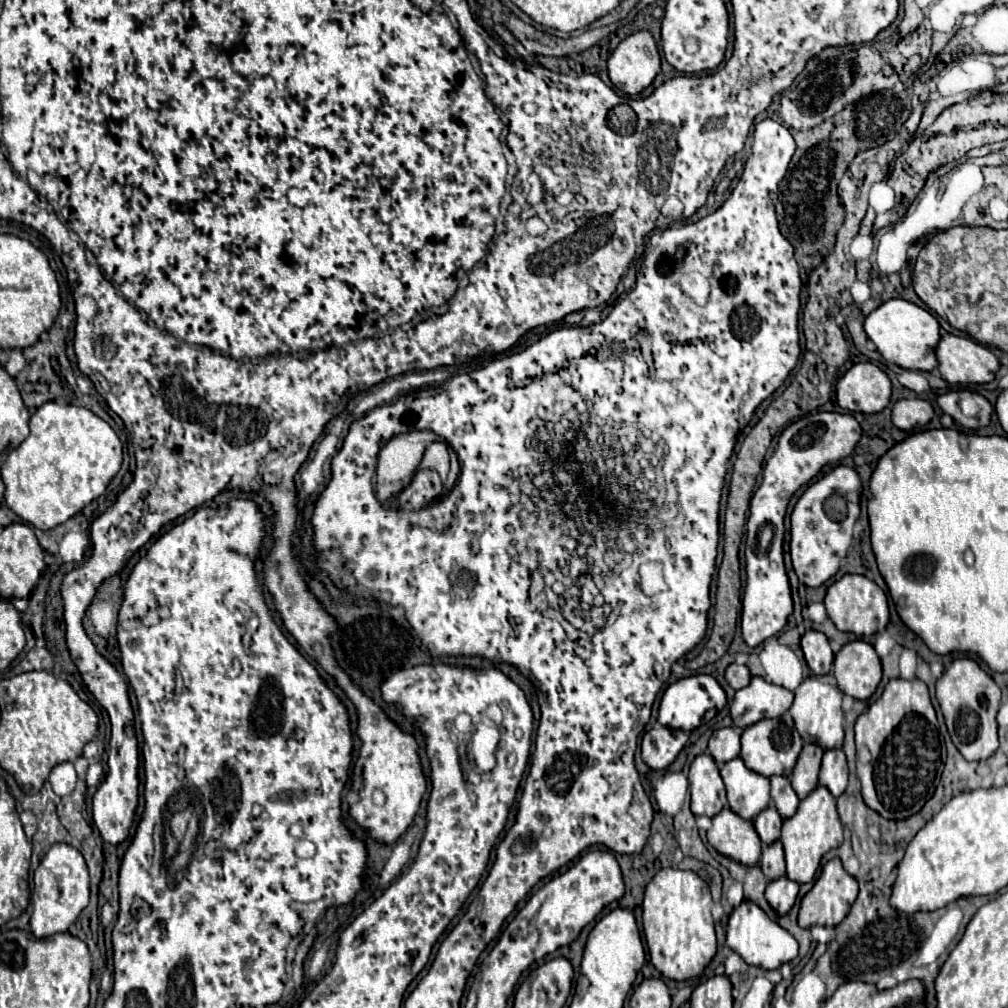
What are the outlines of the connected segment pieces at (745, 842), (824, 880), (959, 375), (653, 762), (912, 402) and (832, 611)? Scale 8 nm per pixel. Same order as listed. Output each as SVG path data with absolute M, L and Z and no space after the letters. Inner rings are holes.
M724 808L712 818L712 828L708 830L708 842L722 856L742 864L756 866L762 852L762 842L756 838L756 830L750 820L740 818L730 808Z
M832 858L828 864L824 864L820 878L816 880L814 888L802 898L802 906L798 912L798 924L800 928L810 926L838 926L846 914L850 912L852 902L858 896L858 882L842 868L842 862L838 858Z
M944 334L936 348L938 370L952 384L986 384L992 382L1000 362L982 344L954 334Z
M656 726L642 738L642 758L652 770L664 770L676 760L686 742L688 736L682 730Z
M922 398L898 400L892 408L892 424L904 432L914 432L924 428L934 416L932 406Z
M846 574L838 582L834 582L824 598L826 610L834 626L842 632L852 632L856 636L872 636L882 632L888 624L888 602L882 588L878 588L872 580L858 574Z

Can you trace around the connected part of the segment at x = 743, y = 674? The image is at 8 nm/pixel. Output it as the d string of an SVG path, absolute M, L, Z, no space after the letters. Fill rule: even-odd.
M730 664L726 668L726 682L734 688L734 690L740 690L744 686L750 684L750 670L746 666L740 666L740 664Z

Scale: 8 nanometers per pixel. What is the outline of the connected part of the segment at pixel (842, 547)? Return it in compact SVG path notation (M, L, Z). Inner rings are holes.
M838 466L818 482L808 486L792 510L792 542L790 554L796 576L802 584L818 588L830 580L840 566L840 558L848 554L852 544L852 526L860 514L860 492L862 482L856 470Z

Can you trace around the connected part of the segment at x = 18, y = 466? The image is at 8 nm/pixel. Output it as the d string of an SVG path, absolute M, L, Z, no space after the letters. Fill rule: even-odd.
M46 402L30 418L30 436L8 454L2 466L2 480L6 484L4 500L8 508L14 514L18 514L24 522L40 530L50 530L72 518L76 512L80 512L86 504L90 504L98 496L102 496L108 482L116 476L120 466L122 466L122 442L102 418L80 406Z

